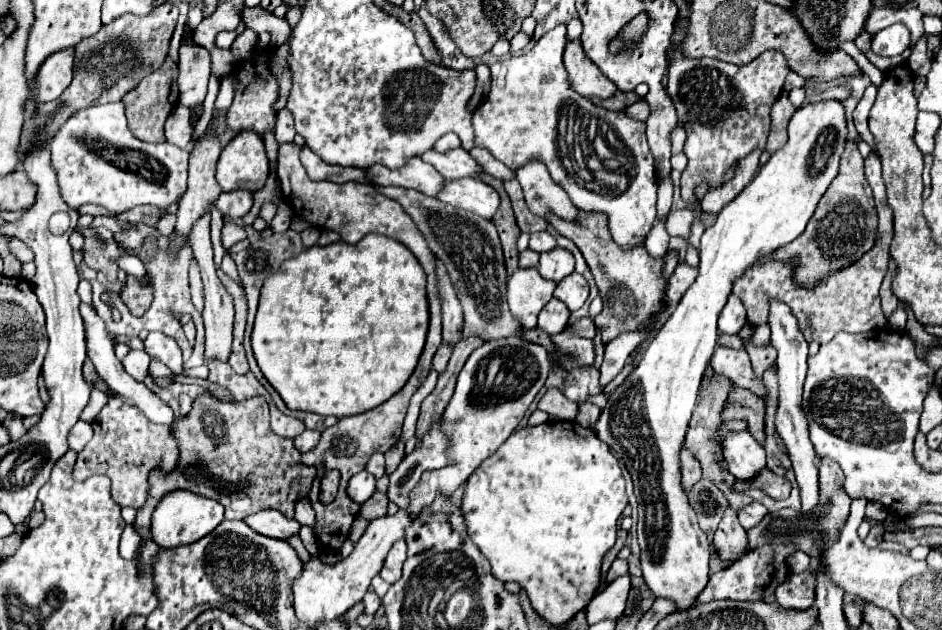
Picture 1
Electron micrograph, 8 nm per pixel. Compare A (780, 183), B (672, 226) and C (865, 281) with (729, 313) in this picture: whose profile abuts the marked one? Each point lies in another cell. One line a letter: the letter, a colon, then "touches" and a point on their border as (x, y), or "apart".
A: touches (720, 313)
B: apart
C: touches (743, 304)

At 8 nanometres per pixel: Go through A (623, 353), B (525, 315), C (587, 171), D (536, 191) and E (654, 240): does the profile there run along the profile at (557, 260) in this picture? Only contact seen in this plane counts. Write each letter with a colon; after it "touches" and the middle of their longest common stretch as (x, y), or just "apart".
A: apart
B: touches (544, 277)
C: apart
D: apart
E: apart

